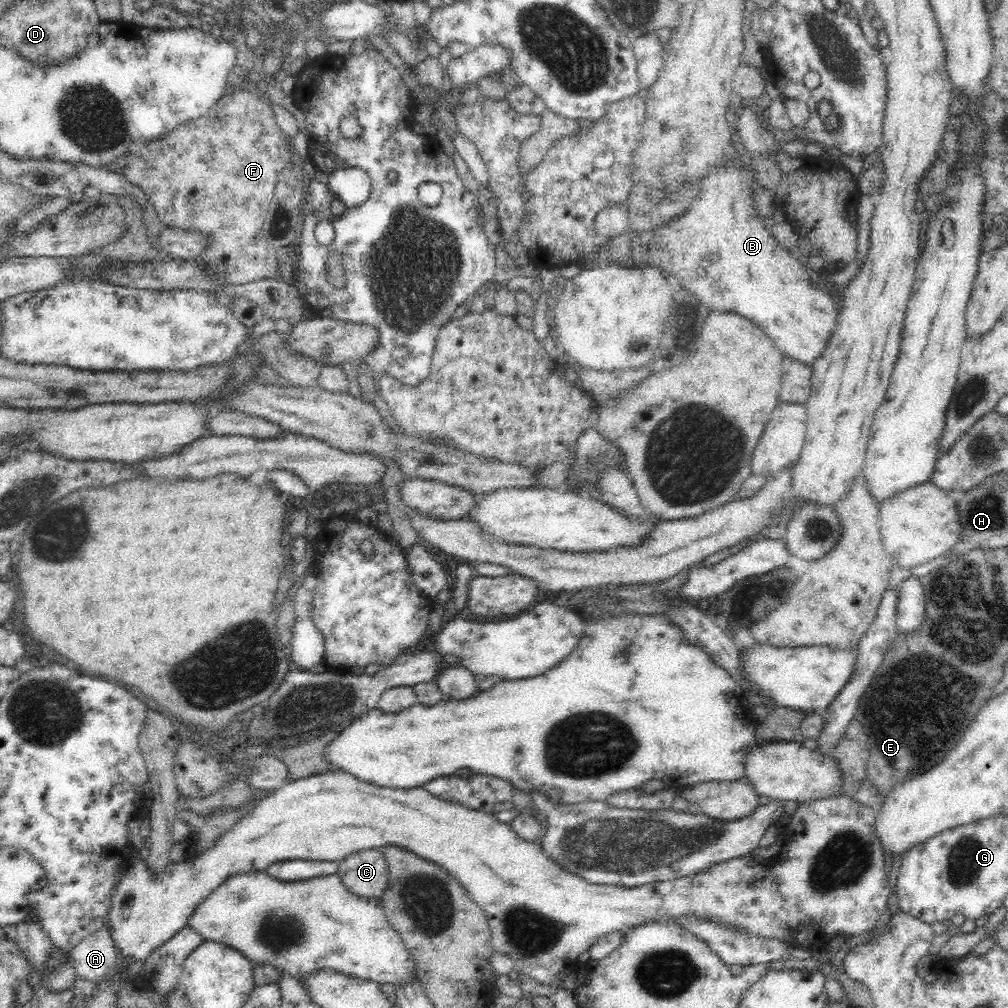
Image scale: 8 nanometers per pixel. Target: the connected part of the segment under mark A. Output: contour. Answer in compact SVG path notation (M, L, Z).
M98 930L70 951L70 960L78 978L96 983L114 978L116 952L111 934L107 930Z

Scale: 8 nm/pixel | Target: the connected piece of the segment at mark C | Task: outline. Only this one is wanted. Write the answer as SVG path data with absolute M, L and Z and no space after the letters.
M378 849L360 850L339 862L336 875L350 893L363 899L376 899L382 905L384 891L389 885L388 867L384 853Z

